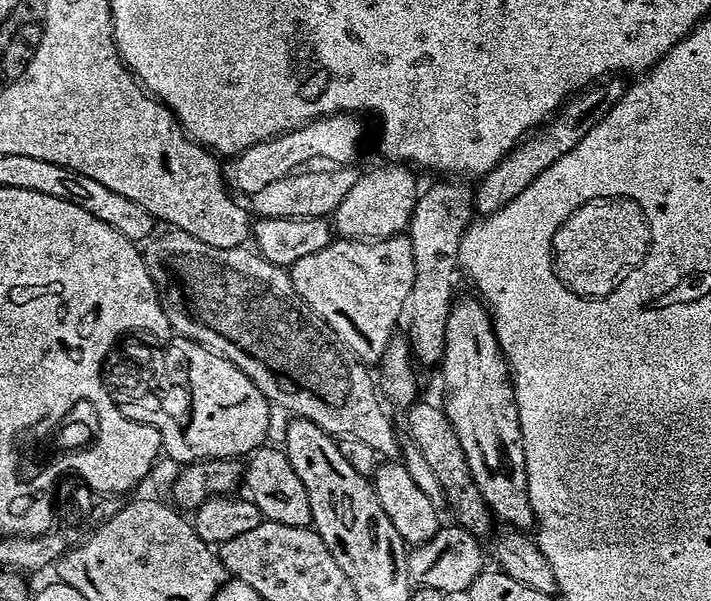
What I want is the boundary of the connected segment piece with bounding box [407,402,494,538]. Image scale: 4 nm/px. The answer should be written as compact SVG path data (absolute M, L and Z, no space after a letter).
M416 402L407 409L408 412L408 432L411 443L422 450L422 458L426 458L430 470L434 470L434 478L444 487L446 504L456 511L455 518L458 524L467 528L473 535L484 538L488 532L488 527L494 521L490 506L484 501L484 495L478 490L476 483L472 481L472 475L466 462L466 454L462 450L462 442L458 442L458 434L450 422L450 418L445 414L443 407L436 404L420 404Z

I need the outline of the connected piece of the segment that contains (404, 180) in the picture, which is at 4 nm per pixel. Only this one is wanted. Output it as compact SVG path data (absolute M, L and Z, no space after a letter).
M384 162L381 168L372 168L369 172L361 171L357 175L354 186L342 198L340 205L334 213L334 228L341 237L353 240L387 240L390 236L401 235L407 229L408 223L412 221L412 212L416 208L418 199L418 187L416 188L417 173L404 162Z

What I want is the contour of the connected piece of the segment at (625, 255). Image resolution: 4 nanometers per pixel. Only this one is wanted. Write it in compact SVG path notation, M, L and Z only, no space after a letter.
M607 196L578 206L578 210L574 210L574 214L570 214L566 222L562 222L552 239L552 263L556 265L556 276L572 292L593 298L608 296L620 285L625 272L634 270L643 262L650 245L652 231L640 203L627 196Z

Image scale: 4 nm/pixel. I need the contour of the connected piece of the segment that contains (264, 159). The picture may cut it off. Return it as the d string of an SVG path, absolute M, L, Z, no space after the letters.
M336 113L312 120L296 131L278 135L266 142L256 143L229 163L231 166L228 166L226 174L227 183L237 193L242 192L245 196L251 196L263 187L270 186L271 183L309 165L306 163L318 158L328 160L327 163L336 166L351 165L358 154L358 146L362 138L362 124L359 120L361 119L357 115L351 113Z

